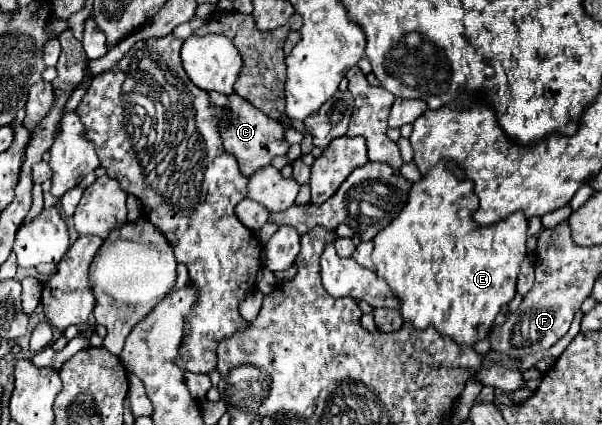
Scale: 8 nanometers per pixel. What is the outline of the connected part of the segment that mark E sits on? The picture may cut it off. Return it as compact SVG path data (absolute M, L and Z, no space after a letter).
M444 164L434 166L412 186L400 216L374 236L372 252L376 276L386 280L396 300L400 300L398 312L402 320L410 322L416 330L434 326L442 336L452 338L464 348L474 348L480 340L486 340L496 314L516 296L516 276L526 256L528 230L528 222L520 212L490 226L474 224L472 212L478 208L478 198L472 188L470 180L456 178Z

